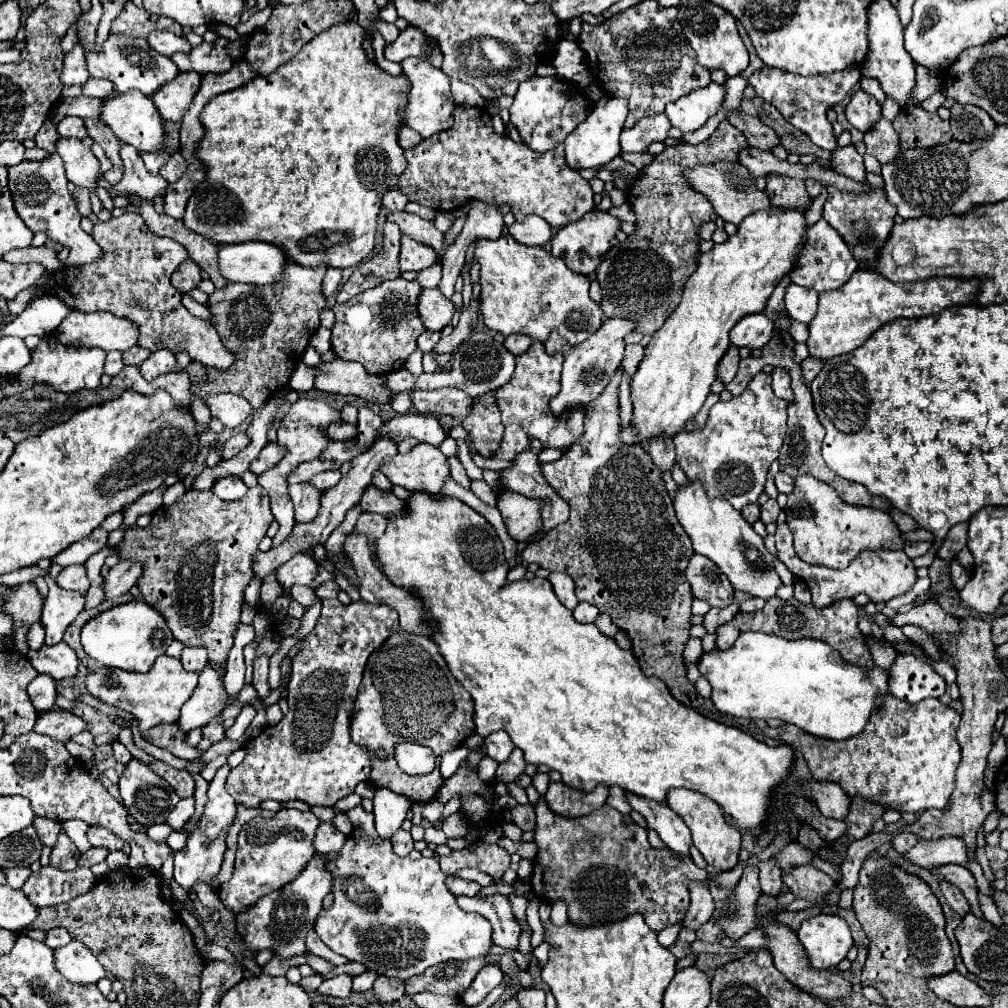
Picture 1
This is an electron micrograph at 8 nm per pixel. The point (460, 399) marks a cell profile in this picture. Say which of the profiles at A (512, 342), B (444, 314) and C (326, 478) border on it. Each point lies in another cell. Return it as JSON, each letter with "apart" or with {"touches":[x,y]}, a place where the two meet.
{"A":"apart","B":"apart","C":"apart"}

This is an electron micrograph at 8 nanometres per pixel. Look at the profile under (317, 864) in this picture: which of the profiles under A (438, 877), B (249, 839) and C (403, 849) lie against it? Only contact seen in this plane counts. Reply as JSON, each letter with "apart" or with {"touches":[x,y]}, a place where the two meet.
{"A":{"touches":[330,875]},"B":{"touches":[286,884]},"C":"apart"}

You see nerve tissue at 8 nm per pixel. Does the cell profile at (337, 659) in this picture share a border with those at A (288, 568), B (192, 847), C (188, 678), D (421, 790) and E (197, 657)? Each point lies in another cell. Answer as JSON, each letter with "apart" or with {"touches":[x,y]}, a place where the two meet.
{"A":"apart","B":{"touches":[227,789]},"C":"apart","D":{"touches":[354,702]},"E":"apart"}

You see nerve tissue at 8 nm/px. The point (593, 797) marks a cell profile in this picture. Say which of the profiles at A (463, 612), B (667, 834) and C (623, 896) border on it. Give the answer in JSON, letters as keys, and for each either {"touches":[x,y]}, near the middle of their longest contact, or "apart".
{"A":{"touches":[583,789]},"B":"apart","C":{"touches":[565,815]}}

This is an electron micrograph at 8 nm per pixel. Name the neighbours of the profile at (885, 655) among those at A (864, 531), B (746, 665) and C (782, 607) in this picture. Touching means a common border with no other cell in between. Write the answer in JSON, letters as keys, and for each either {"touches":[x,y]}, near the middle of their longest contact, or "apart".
{"A":"apart","B":{"touches":[882,668]},"C":{"touches":[870,651]}}

